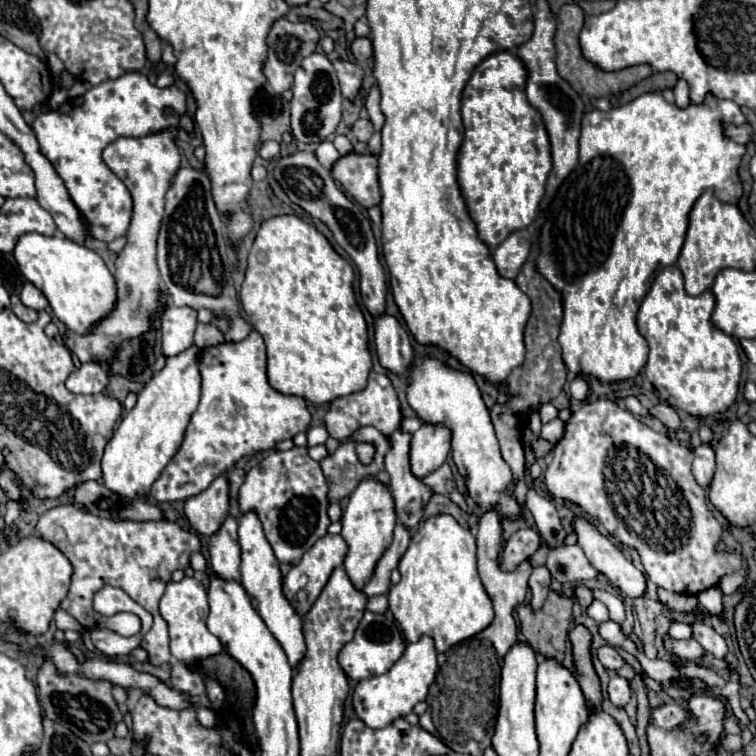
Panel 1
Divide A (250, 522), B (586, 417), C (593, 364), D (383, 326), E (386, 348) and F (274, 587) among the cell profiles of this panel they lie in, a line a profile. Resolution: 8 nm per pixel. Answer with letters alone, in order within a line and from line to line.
A F
B
C
D E

